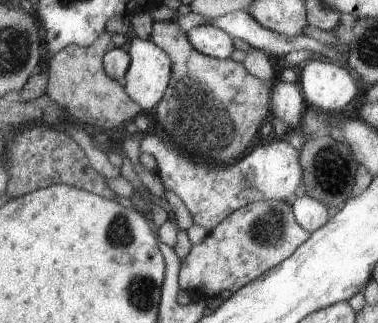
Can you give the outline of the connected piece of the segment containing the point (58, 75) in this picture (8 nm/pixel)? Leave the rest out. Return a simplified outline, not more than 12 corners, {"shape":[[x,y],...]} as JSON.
{"shape":[[105,31],[52,56],[47,94],[80,126],[111,131],[144,113],[110,77]]}

